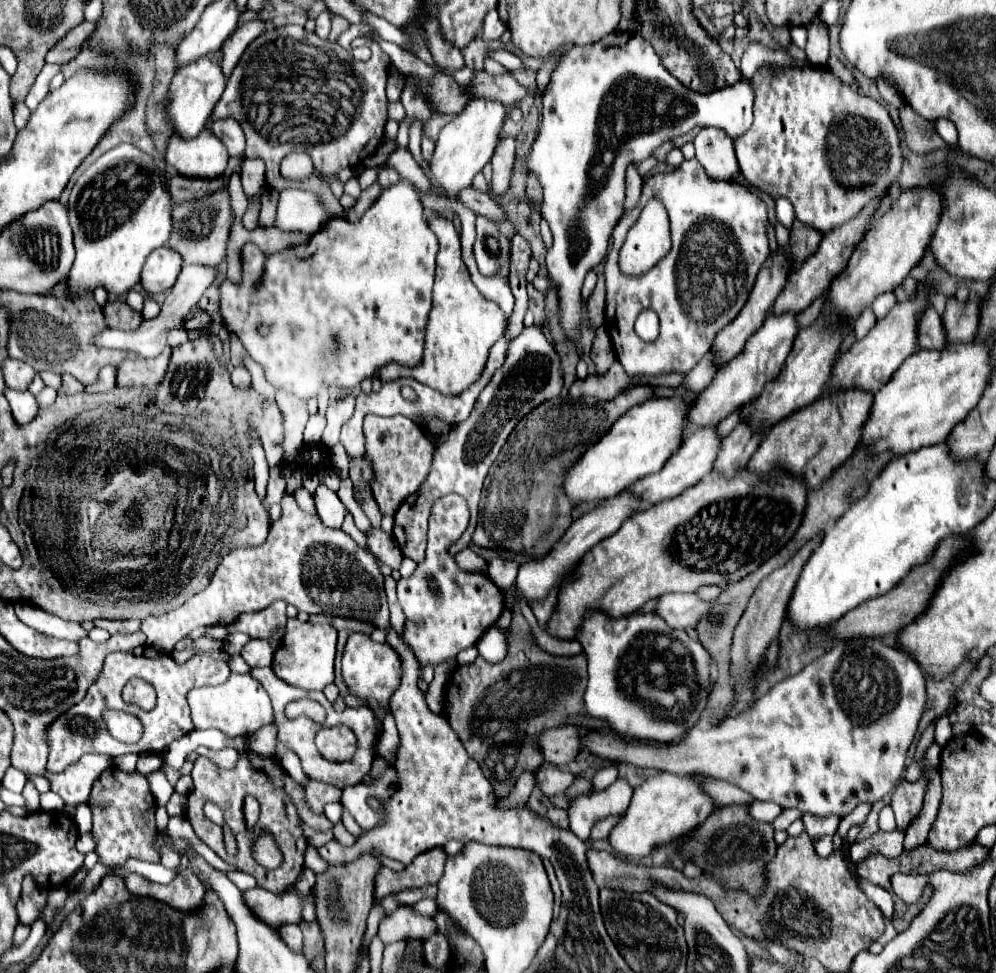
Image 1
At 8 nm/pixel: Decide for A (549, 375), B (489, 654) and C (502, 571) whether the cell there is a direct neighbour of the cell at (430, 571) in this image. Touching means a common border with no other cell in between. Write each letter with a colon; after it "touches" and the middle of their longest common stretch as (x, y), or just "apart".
A: touches (462, 532)
B: touches (483, 633)
C: touches (494, 582)

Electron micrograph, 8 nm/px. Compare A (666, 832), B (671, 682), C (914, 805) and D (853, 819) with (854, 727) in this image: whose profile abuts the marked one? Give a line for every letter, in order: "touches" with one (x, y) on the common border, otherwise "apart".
A: touches (672, 773)
B: touches (646, 741)
C: touches (895, 785)
D: touches (855, 807)

